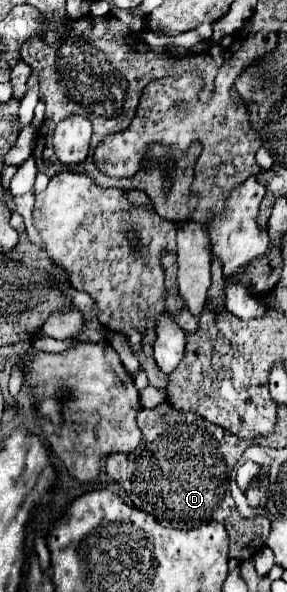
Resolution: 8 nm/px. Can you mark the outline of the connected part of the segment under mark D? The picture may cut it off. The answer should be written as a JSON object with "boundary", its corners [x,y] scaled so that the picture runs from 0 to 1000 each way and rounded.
{"boundary":[[[561,681],[540,691],[491,691],[477,715],[498,731],[484,755],[449,769],[380,769],[373,802],[443,829],[477,860],[512,863],[561,887],[659,894],[707,880],[770,880],[805,907],[798,938],[819,944],[840,941],[840,948],[875,944],[923,921],[937,877],[923,870],[847,877],[798,836],[798,802],[861,758],[854,742],[826,742],[798,728],[700,711],[686,698],[610,694],[589,681]]]}

